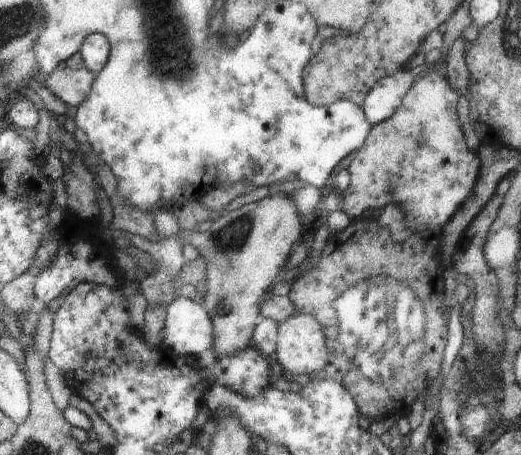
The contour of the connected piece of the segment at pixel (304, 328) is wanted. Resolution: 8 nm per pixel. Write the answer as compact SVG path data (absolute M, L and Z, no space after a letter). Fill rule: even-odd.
M295 312L285 322L278 323L276 353L279 364L287 372L291 372L293 375L319 372L321 368L327 366L329 360L328 348L325 330L312 315Z

